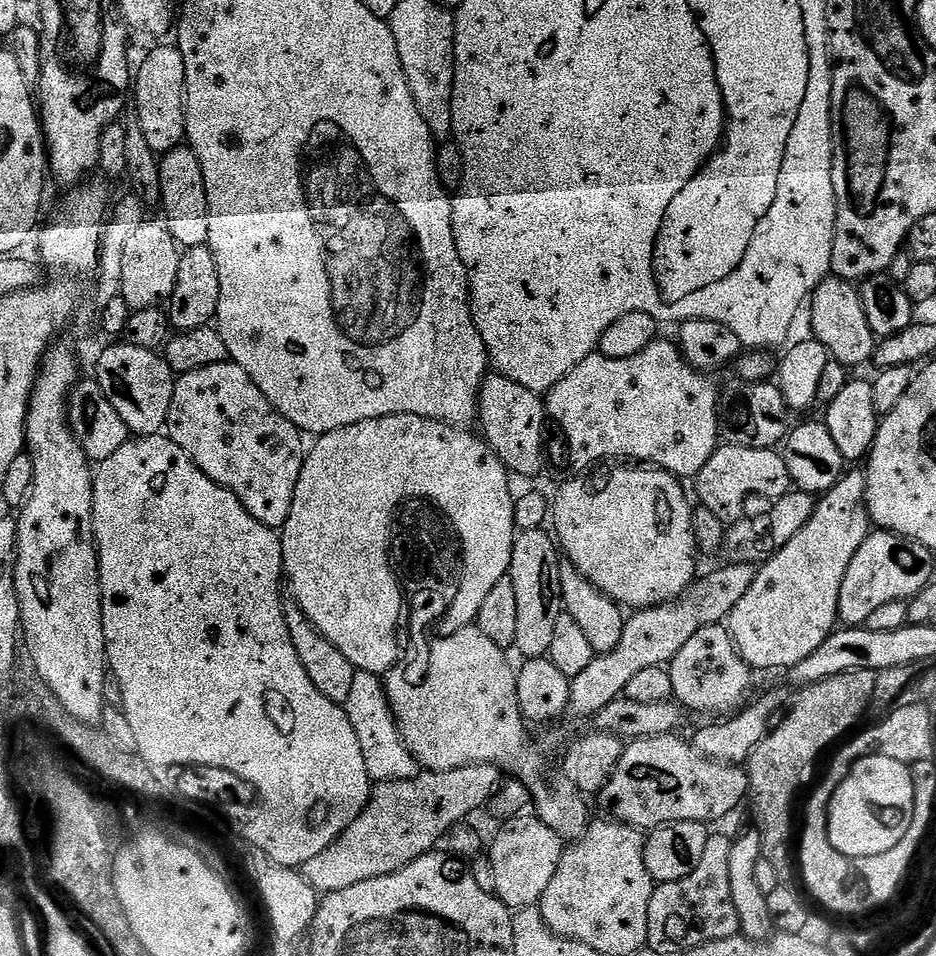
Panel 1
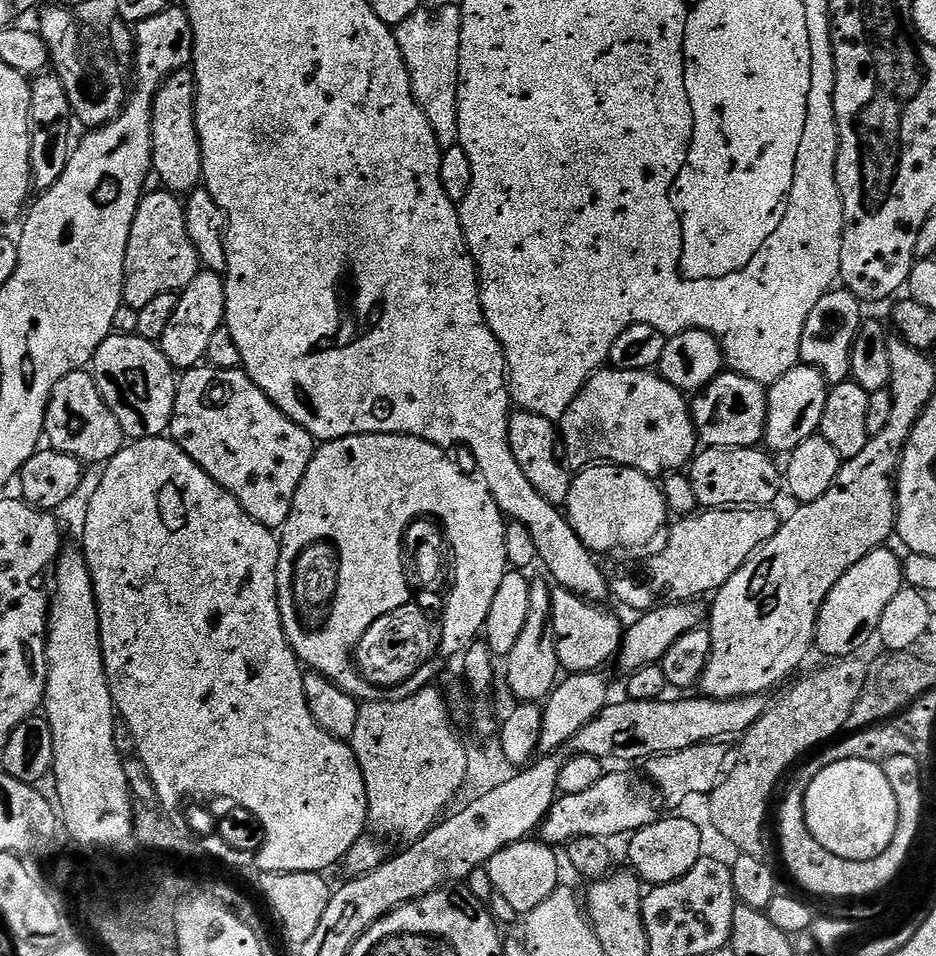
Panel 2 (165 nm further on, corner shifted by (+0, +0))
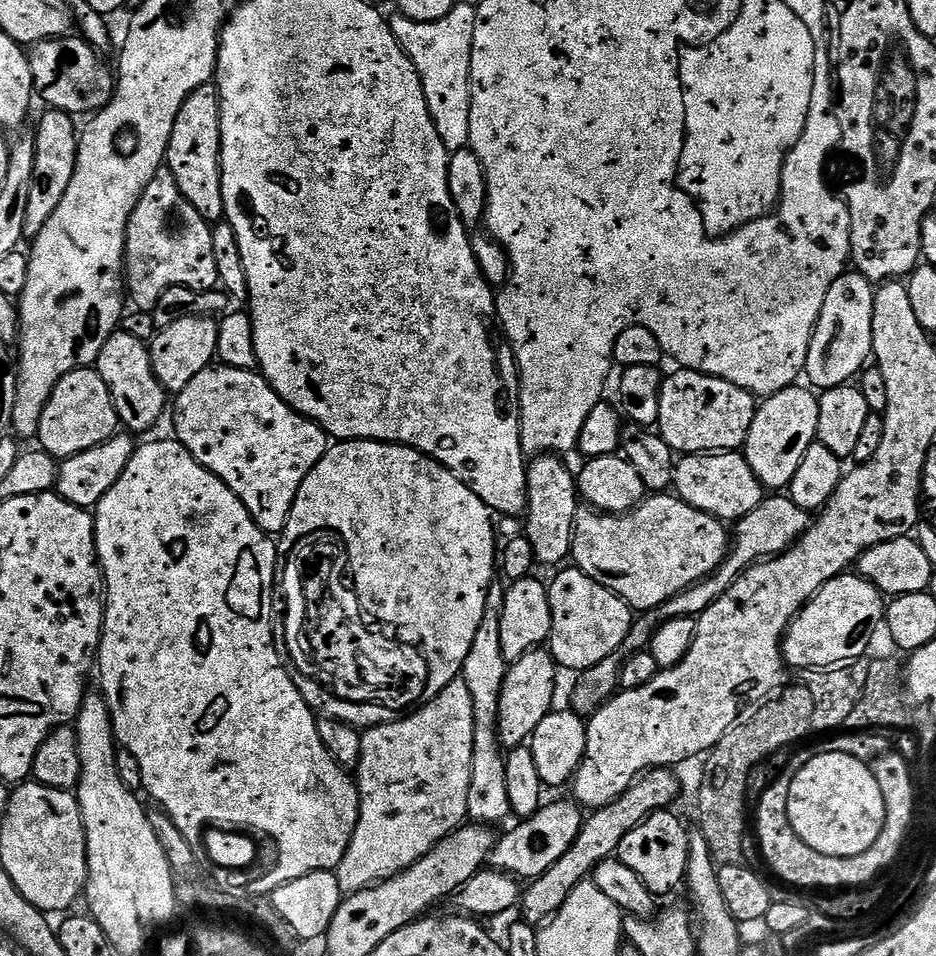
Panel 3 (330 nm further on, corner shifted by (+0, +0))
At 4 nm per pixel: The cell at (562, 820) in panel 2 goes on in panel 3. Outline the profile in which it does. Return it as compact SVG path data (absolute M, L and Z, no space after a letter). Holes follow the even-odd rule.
M564 800L558 801L557 804L545 803L534 815L521 819L517 828L510 829L505 836L501 835L497 839L492 853L488 856L488 864L495 871L506 872L521 881L534 881L546 874L546 870L550 870L554 862L558 862L562 854L566 854L566 850L570 850L585 819L585 813L575 803L567 804Z

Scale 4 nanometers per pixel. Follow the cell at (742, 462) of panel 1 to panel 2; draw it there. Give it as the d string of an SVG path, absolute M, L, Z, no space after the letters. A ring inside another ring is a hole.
M710 448L697 451L690 465L690 479L694 486L697 505L704 510L717 508L742 508L745 506L772 506L782 496L782 472L776 469L773 457L767 451L754 448Z

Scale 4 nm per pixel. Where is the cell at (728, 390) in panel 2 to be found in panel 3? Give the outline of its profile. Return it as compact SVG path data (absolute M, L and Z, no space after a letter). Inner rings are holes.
M676 370L673 376L665 375L660 385L660 409L658 410L658 435L672 447L676 454L711 454L735 452L743 449L750 434L750 426L756 417L757 397L717 376L701 372Z

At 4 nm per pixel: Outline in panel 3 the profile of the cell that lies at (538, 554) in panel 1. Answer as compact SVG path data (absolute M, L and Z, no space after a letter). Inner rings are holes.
M547 650L528 652L522 658L511 661L498 702L498 738L505 749L527 745L534 730L538 730L538 722L553 711L556 667L556 661Z

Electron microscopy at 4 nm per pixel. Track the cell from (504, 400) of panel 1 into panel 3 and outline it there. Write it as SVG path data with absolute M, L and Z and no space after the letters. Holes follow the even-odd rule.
M545 454L533 456L527 461L528 510L522 532L533 547L535 563L540 566L563 565L572 555L572 531L576 525L578 507L578 480L574 472L560 460L563 459L559 455Z

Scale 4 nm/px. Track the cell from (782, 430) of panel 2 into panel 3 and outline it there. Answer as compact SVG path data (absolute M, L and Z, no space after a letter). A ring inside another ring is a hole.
M793 386L769 396L757 407L750 434L742 449L750 470L754 470L760 483L768 490L787 489L802 463L802 454L806 454L806 450L810 450L810 446L817 443L820 401L811 387L800 387Z

